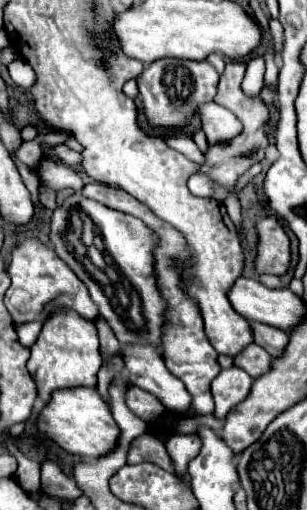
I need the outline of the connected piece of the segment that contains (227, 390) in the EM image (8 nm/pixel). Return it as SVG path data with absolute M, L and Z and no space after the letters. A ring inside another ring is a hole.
M240 367L222 369L220 375L212 381L212 395L216 401L214 415L218 419L224 419L232 407L242 403L246 395L250 393L250 381L254 381L246 371Z

